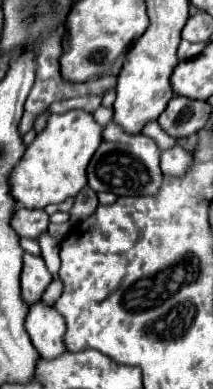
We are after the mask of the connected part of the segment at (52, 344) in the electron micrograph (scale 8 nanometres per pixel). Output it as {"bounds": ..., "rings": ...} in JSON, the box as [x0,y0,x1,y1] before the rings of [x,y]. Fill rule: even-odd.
{"bounds":[25,301,65,359],"rings":[[[43,301],[29,305],[25,317],[25,329],[29,333],[31,343],[39,351],[43,359],[55,359],[65,351],[63,335],[65,335],[65,321],[55,311],[55,307],[45,305]]]}

